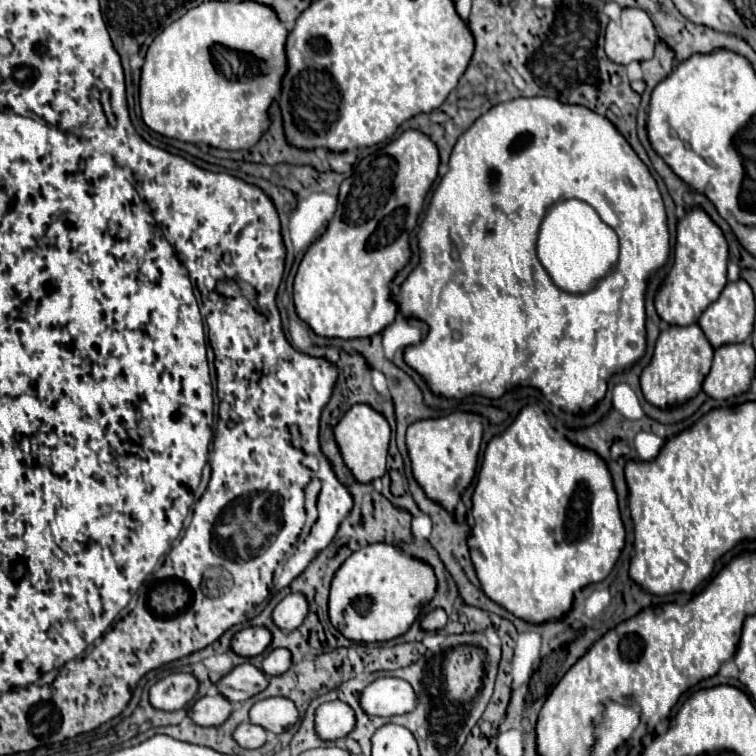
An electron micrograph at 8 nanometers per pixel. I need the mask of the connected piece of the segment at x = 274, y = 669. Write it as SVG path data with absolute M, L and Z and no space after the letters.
M276 648L266 656L262 670L268 676L276 676L276 674L284 674L290 666L292 666L292 654L288 652L288 648Z

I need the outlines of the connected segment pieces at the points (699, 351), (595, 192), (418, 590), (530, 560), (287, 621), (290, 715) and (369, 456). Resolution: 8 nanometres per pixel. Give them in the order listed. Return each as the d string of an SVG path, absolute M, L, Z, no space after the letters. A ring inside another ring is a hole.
M698 324L668 326L662 330L654 346L654 356L640 376L640 386L646 400L658 408L664 408L696 396L708 368L712 366L712 352L714 348Z
M534 96L534 98L514 98L508 102L500 102L492 106L486 114L482 114L456 142L456 148L450 156L450 170L440 180L440 184L434 190L432 202L428 206L428 212L422 220L420 232L418 232L418 246L420 246L420 264L414 268L414 272L406 278L402 284L402 296L394 298L400 304L400 310L404 316L422 318L428 322L430 332L426 340L420 346L408 346L404 352L404 360L408 366L412 366L416 372L422 374L422 378L428 382L430 390L434 394L442 394L446 398L462 398L466 394L484 394L488 398L502 396L512 386L538 386L540 392L548 402L554 406L566 410L566 412L588 412L594 408L598 400L606 394L606 382L614 372L620 372L624 368L630 368L638 358L642 358L646 350L646 312L644 312L644 292L646 292L646 280L648 276L666 264L670 242L668 242L668 224L666 224L666 212L662 204L662 196L658 192L656 180L652 178L648 166L638 158L638 154L632 150L632 146L626 142L626 138L618 132L618 128L602 114L596 114L594 110L578 104L562 104L560 100L546 98L546 96ZM566 198L576 198L586 204L590 204L600 220L608 224L620 242L620 256L616 266L596 282L596 286L590 292L572 294L554 284L546 268L540 264L536 254L536 236L540 232L542 220L546 216L546 210L552 204L558 204Z
M370 544L354 552L336 572L330 590L330 622L342 632L342 636L356 642L384 642L398 636L404 636L422 610L436 596L438 580L428 562L422 558L404 554L394 544Z
M526 404L520 410L520 414L512 420L512 424L502 434L494 436L488 442L488 446L484 450L484 460L482 460L482 466L480 466L480 472L478 472L478 478L476 478L474 494L472 494L472 516L474 516L474 524L472 524L470 534L468 534L468 546L470 546L470 556L472 556L472 562L474 562L478 580L482 584L482 590L494 602L504 606L508 612L512 612L514 616L528 620L528 622L556 620L564 612L568 612L572 598L574 598L574 592L584 588L586 584L604 580L606 574L612 570L614 562L618 560L622 548L624 548L624 536L626 536L624 524L622 524L622 516L620 516L620 510L618 510L618 498L616 498L616 490L614 490L612 476L610 476L606 460L602 456L598 456L594 450L572 444L568 438L560 436L538 404Z
M288 594L276 608L272 614L272 620L278 628L284 630L294 630L298 628L304 618L308 616L308 600L304 594Z
M284 696L258 700L250 710L250 722L260 724L262 728L280 734L298 722L300 714L292 700Z
M354 404L340 424L336 426L336 442L340 446L340 452L344 456L344 462L352 470L358 482L372 482L386 474L386 456L388 456L388 444L390 444L390 424L388 420L376 412L368 404Z

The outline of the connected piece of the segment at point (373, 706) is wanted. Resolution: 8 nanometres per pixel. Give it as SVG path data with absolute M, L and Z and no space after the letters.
M376 678L360 696L364 710L372 716L396 716L416 710L418 696L414 688L400 678Z

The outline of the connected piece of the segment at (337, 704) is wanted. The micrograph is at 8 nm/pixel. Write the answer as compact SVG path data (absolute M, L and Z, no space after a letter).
M342 700L326 702L316 710L316 734L324 740L348 736L356 728L356 714L350 704Z

